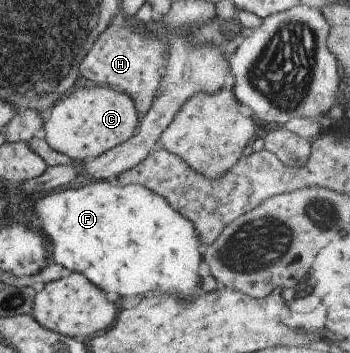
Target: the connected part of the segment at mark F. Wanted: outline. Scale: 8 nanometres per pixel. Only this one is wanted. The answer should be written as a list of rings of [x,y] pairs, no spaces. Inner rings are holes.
[[[99,180],[89,181],[89,183],[84,184],[73,183],[64,187],[64,191],[54,191],[53,195],[47,195],[47,197],[42,199],[32,199],[31,203],[35,204],[32,213],[37,215],[36,217],[41,221],[41,233],[48,239],[49,257],[70,272],[80,273],[89,283],[93,284],[93,287],[101,289],[103,293],[115,293],[115,295],[119,295],[122,298],[129,297],[129,295],[145,294],[145,291],[150,292],[161,287],[161,293],[172,295],[181,300],[191,300],[198,295],[195,291],[199,289],[201,278],[197,269],[199,269],[199,263],[203,260],[203,247],[198,240],[197,232],[194,230],[194,225],[186,217],[183,217],[176,209],[171,208],[168,201],[165,201],[154,191],[139,184],[121,185]]]

